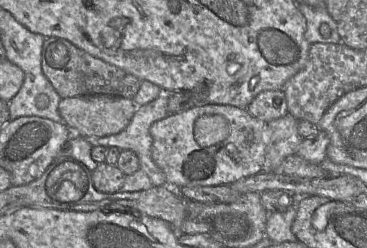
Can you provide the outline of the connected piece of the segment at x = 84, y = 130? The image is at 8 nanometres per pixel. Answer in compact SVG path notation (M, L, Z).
M93 95L62 98L59 102L58 110L70 130L75 131L86 139L93 139L123 131L131 122L137 107L131 98Z

